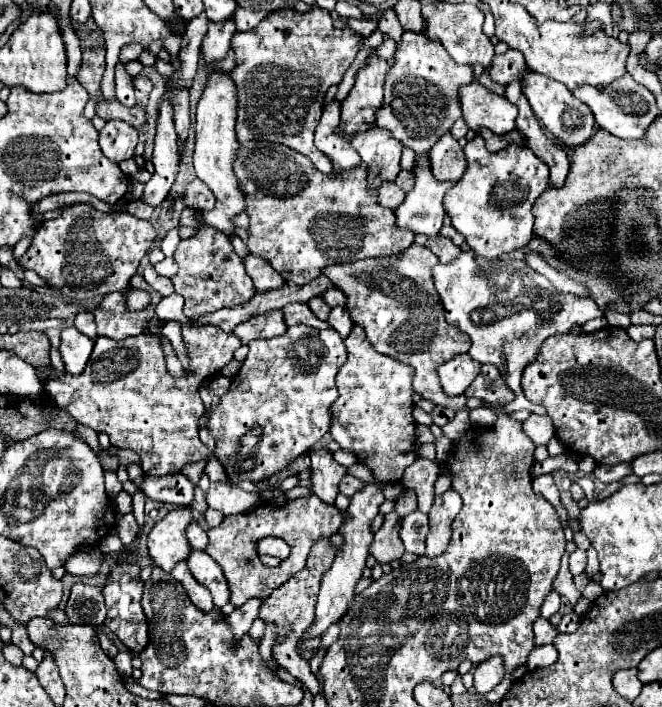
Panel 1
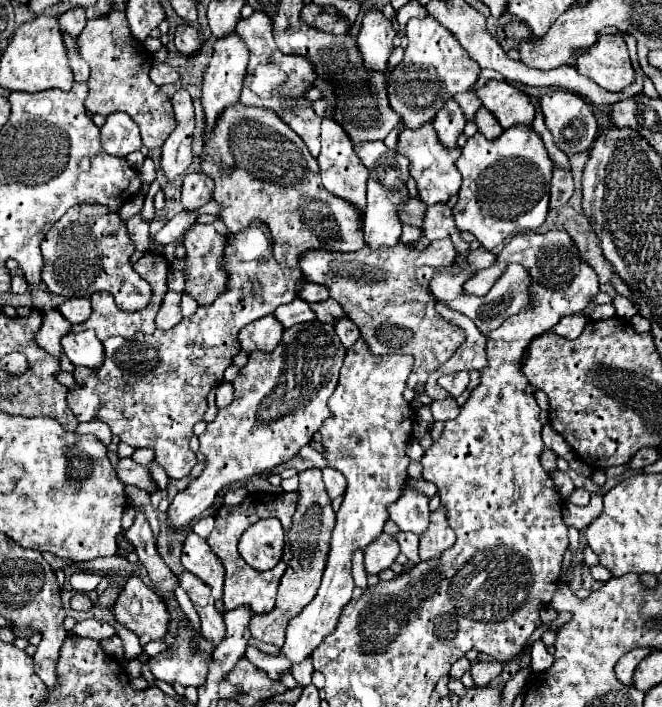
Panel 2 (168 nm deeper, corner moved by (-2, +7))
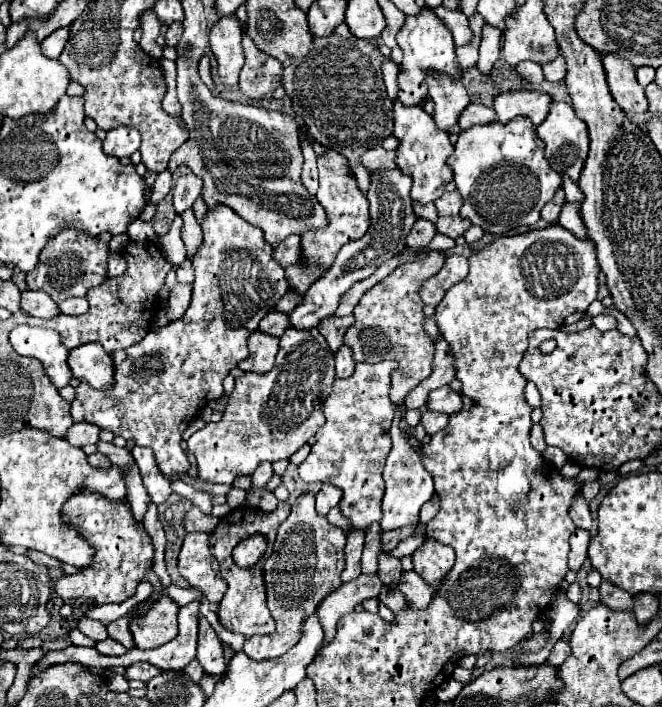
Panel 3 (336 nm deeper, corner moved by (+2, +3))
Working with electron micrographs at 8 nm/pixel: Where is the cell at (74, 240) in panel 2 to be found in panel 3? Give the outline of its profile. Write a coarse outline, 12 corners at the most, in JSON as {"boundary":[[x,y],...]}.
{"boundary":[[81,230],[57,234],[27,274],[55,302],[107,280],[109,248]]}

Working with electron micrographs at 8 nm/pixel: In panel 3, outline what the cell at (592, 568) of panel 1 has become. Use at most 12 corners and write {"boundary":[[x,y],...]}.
{"boundary":[[601,582],[601,602],[611,610],[633,610],[633,596]]}

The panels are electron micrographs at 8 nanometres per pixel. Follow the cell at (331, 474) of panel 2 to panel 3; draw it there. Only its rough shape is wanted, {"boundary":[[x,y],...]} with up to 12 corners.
{"boundary":[[323,484],[317,494],[317,514],[327,512],[341,500],[341,490]]}

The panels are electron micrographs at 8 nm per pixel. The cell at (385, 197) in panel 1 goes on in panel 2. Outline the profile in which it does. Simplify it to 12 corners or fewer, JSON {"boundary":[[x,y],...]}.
{"boundary":[[405,198],[399,208],[401,222],[421,228],[425,206]]}

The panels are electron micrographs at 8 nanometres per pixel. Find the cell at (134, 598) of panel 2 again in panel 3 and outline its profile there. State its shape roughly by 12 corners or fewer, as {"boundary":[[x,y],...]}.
{"boundary":[[163,596],[131,620],[135,646],[151,650],[177,636],[179,604]]}

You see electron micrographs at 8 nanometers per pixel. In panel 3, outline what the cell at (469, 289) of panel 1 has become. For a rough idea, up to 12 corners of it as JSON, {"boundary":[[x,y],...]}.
{"boundary":[[603,312],[593,318],[593,326],[601,332],[615,330],[615,316]]}

